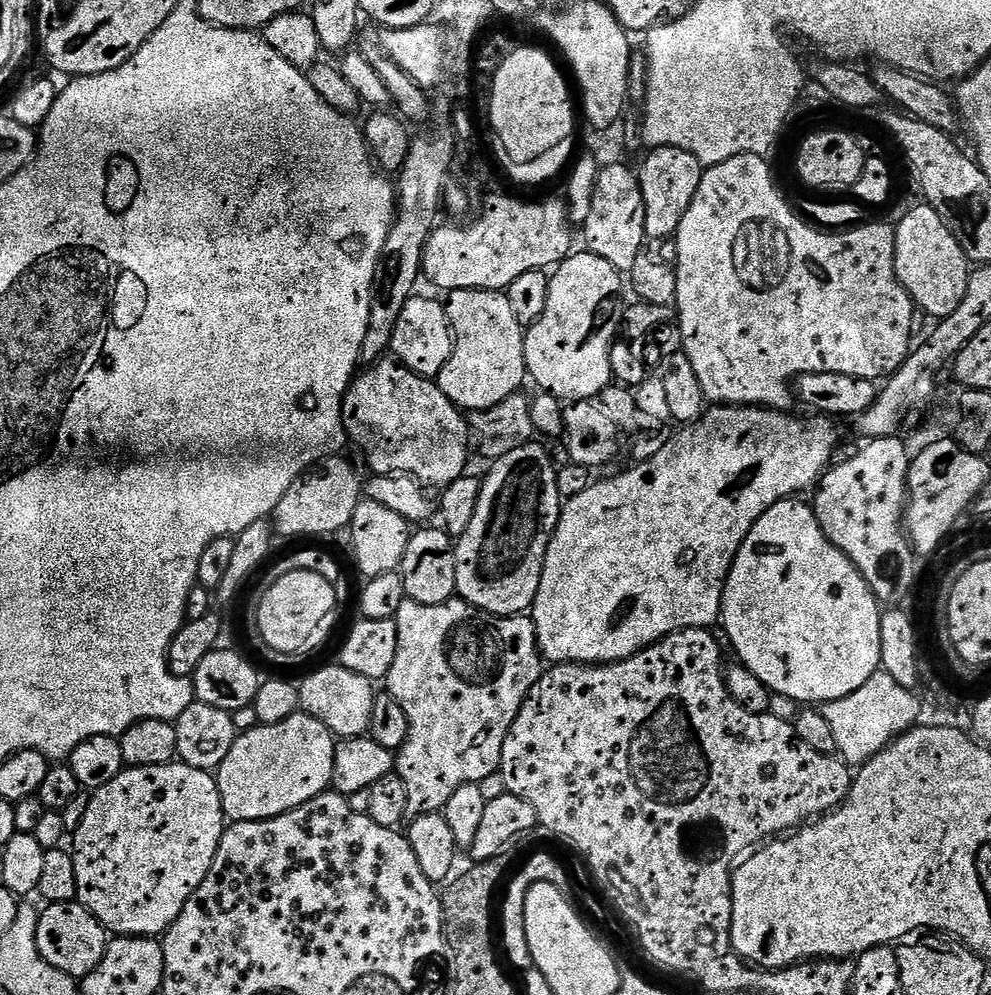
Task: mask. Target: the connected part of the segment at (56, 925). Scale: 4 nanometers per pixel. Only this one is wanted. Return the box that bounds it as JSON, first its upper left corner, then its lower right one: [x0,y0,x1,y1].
[36,902,110,978]

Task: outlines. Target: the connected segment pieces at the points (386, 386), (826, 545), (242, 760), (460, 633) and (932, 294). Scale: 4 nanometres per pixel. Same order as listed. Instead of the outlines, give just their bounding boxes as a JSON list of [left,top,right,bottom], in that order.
[[344,358,470,490],[722,499,882,706],[214,710,336,821],[386,598,542,818],[895,203,972,320]]

